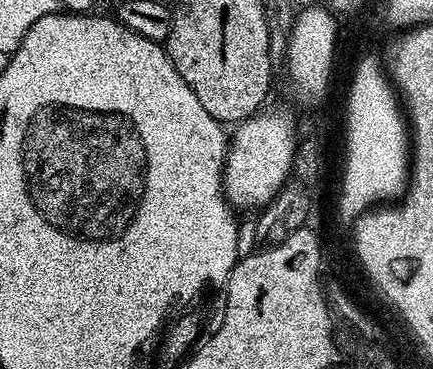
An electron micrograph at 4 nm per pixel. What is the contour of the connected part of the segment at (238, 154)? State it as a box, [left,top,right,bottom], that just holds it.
[225,117,293,209]

